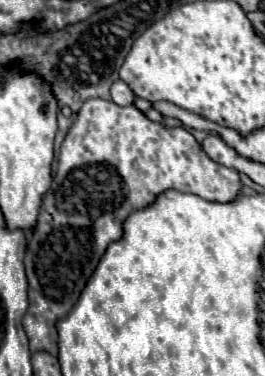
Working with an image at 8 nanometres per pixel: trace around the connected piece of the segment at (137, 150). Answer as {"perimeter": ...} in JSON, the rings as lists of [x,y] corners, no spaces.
{"perimeter":[[[100,98],[86,100],[60,148],[58,170],[54,174],[50,192],[44,194],[44,200],[40,204],[38,222],[28,244],[30,250],[24,258],[30,286],[30,306],[24,314],[22,324],[30,340],[30,352],[50,352],[52,356],[58,354],[58,318],[64,318],[72,310],[108,244],[122,238],[122,222],[132,212],[146,208],[160,192],[170,188],[192,192],[214,202],[230,202],[240,194],[240,186],[242,184],[238,172],[210,160],[194,140],[194,136],[184,128],[166,128],[160,122],[152,122],[136,106],[122,108]]]}

